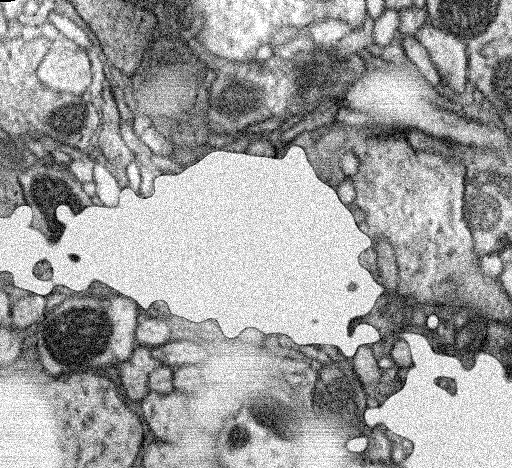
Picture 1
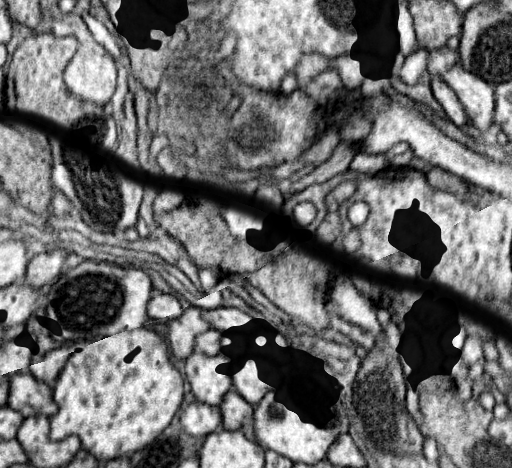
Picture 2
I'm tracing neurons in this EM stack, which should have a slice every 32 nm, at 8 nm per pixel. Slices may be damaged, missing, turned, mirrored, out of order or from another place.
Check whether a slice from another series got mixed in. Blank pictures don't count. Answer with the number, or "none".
none

